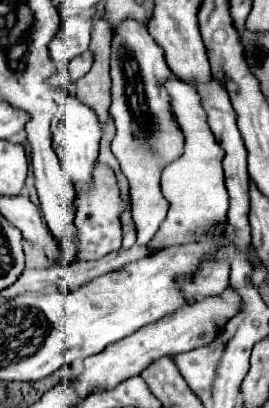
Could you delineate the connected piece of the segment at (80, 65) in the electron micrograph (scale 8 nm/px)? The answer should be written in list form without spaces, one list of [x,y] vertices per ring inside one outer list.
[[[86,50],[84,54],[72,58],[68,62],[68,74],[70,74],[72,82],[76,82],[76,78],[80,78],[80,74],[86,74],[92,64],[94,64],[94,54],[90,50]]]

